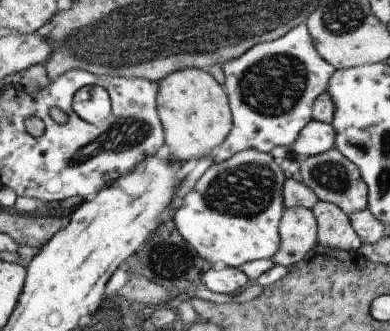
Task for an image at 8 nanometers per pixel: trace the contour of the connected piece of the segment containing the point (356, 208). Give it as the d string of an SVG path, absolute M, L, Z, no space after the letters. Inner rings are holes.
M335 148L295 161L293 173L300 182L310 186L310 190L314 192L318 201L333 203L346 216L352 216L354 212L362 212L367 208L366 184L360 177L358 168L355 168L354 164L346 160Z

